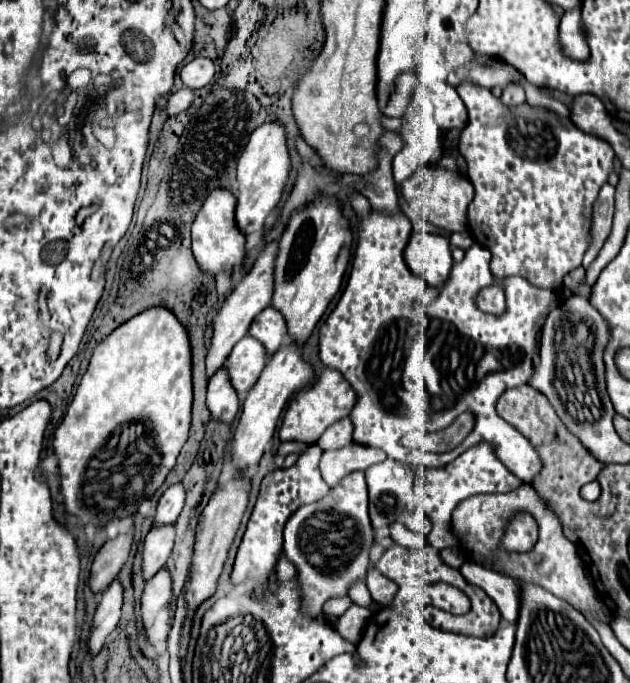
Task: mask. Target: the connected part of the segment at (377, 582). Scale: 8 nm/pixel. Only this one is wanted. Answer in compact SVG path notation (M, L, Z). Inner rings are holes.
M371 568L371 570L367 572L365 584L367 584L367 588L369 588L373 600L375 600L377 604L381 604L381 606L389 606L389 604L393 602L395 594L397 594L397 586L395 586L389 578L385 578L381 572L377 572L375 568Z

